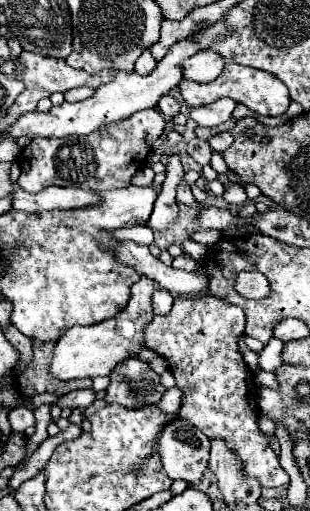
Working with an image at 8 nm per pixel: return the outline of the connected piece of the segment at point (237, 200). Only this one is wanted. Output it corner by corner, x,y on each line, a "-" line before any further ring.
219,174
218,180
225,186
223,197
229,204
240,206
247,200
244,188
230,183
226,174

